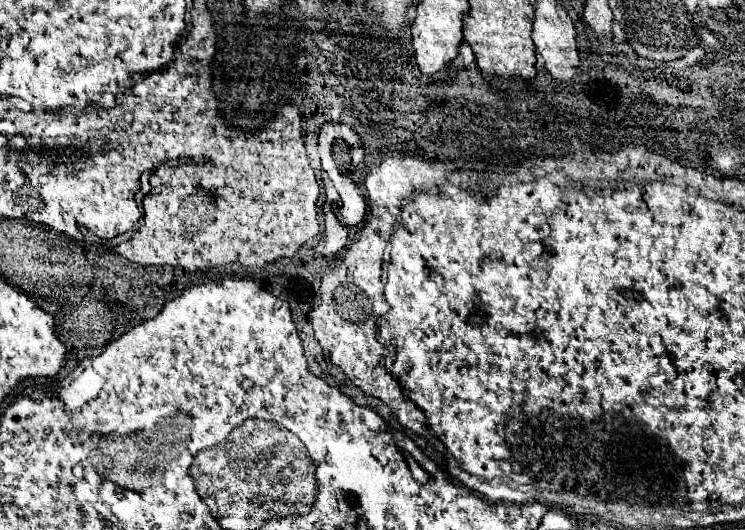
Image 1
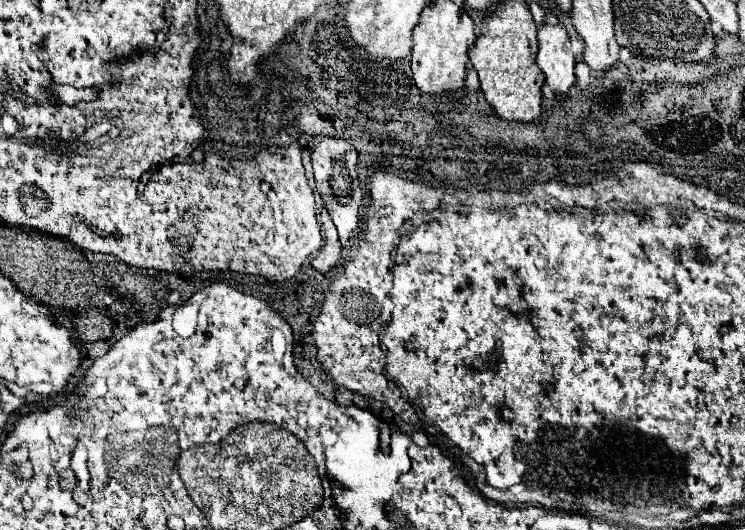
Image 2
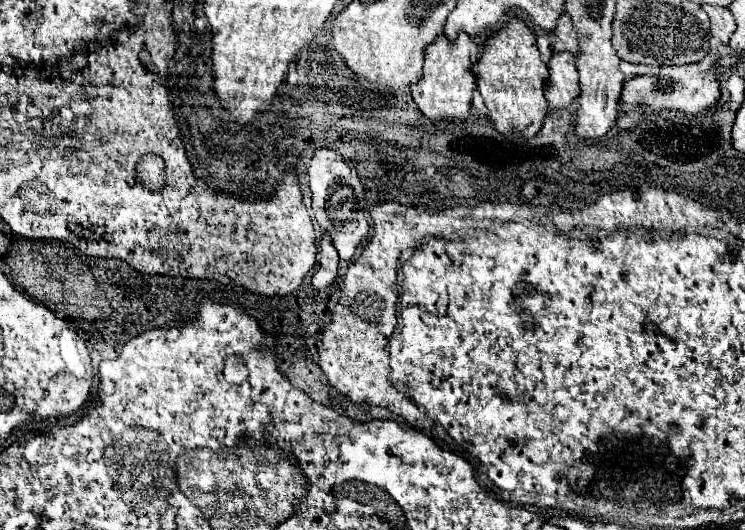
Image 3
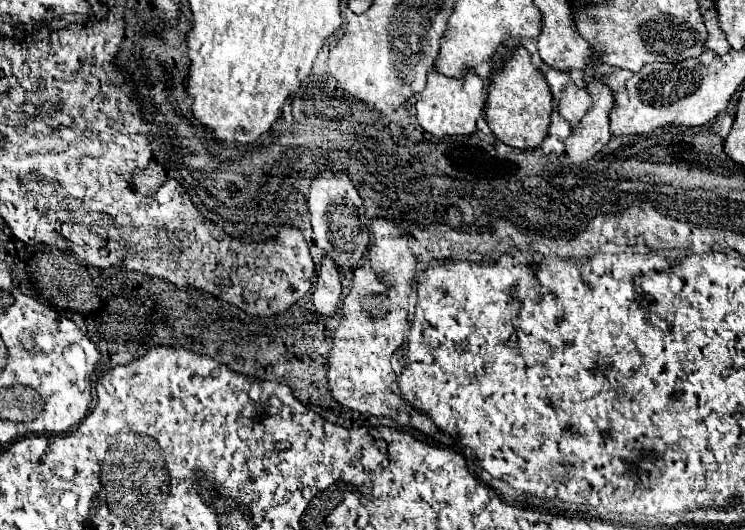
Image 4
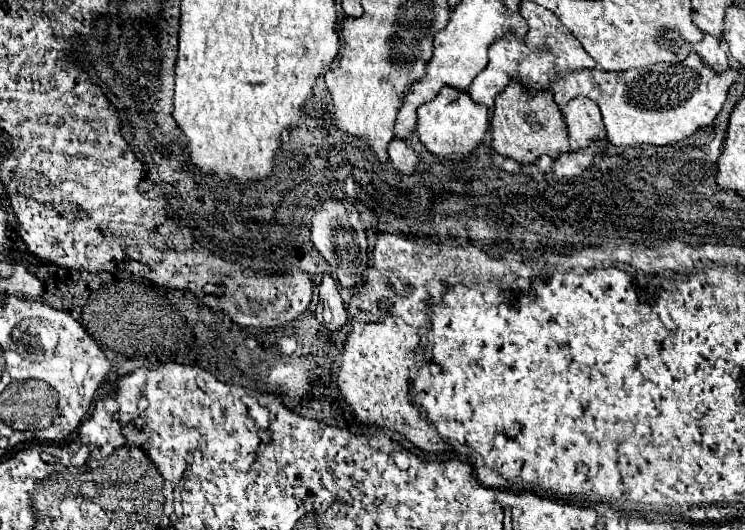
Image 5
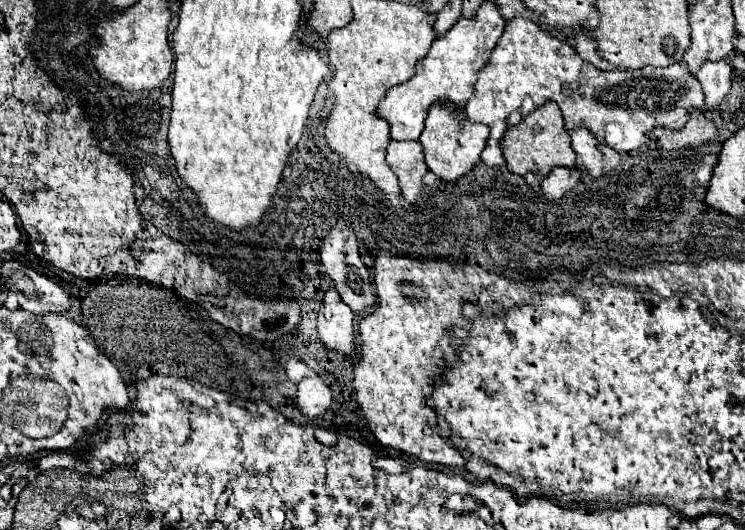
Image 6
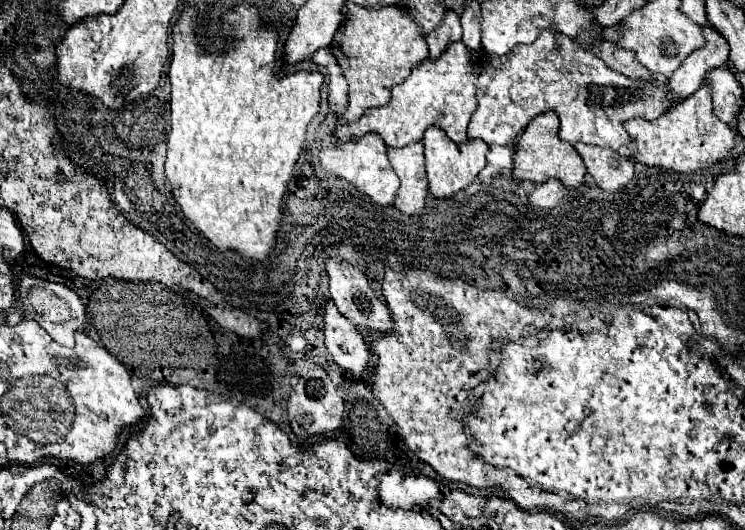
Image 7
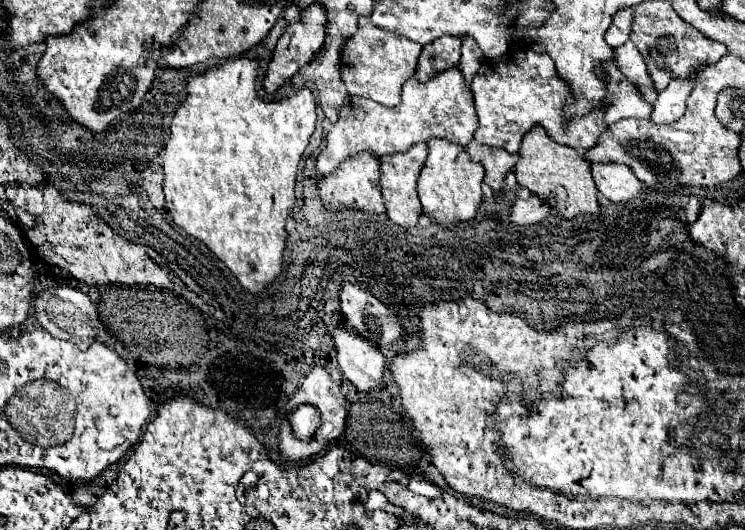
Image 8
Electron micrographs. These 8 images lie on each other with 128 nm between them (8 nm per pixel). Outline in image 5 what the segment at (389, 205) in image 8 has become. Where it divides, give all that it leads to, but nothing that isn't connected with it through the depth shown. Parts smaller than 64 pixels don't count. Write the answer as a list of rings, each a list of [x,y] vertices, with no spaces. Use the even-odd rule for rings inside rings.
[[[402,140],[390,142],[390,160],[394,162],[396,168],[418,168],[418,162],[420,162],[414,150],[408,148]]]

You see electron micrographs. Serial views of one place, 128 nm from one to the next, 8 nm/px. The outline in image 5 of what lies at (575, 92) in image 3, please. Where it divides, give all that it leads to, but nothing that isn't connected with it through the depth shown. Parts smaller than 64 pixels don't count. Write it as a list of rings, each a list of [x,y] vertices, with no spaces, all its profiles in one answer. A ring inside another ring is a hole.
[[[574,98],[564,106],[568,134],[576,148],[586,148],[592,138],[606,140],[600,108],[590,98]]]

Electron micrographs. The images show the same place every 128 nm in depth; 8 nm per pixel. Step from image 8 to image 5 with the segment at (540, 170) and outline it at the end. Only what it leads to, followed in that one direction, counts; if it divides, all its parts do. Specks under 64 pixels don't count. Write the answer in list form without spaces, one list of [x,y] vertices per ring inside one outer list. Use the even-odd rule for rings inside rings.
[[[512,80],[506,90],[496,96],[492,116],[490,116],[490,134],[492,148],[520,162],[534,162],[542,154],[558,158],[558,154],[570,150],[566,124],[560,108],[554,102],[552,92],[528,92],[520,80]]]

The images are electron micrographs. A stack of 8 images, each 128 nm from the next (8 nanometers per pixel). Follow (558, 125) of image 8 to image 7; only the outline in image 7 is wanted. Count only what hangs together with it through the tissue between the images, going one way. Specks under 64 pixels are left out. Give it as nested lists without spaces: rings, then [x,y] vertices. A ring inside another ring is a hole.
[[[542,30],[540,36],[532,44],[518,44],[506,56],[490,56],[488,64],[480,72],[476,80],[476,100],[478,108],[472,114],[468,124],[468,138],[482,138],[486,144],[502,144],[514,146],[516,136],[526,128],[526,124],[546,112],[554,110],[560,118],[558,136],[570,144],[586,142],[604,148],[612,148],[616,152],[624,150],[630,144],[630,136],[624,130],[624,122],[632,118],[658,120],[664,112],[674,108],[670,102],[670,86],[666,82],[648,82],[648,80],[632,80],[620,72],[610,70],[598,56],[586,52],[576,42],[572,42],[564,34],[556,34],[552,30]]]

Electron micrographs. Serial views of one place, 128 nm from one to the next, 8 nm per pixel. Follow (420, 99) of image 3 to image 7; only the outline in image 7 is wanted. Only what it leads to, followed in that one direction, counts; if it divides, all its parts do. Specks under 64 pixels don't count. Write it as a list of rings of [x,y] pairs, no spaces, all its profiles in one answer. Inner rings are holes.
[[[430,126],[424,132],[424,146],[426,146],[426,174],[428,174],[428,186],[430,192],[436,198],[448,198],[458,190],[468,188],[474,178],[478,176],[478,172],[484,168],[486,164],[486,142],[484,140],[466,140],[462,144],[452,142],[446,132],[438,126]]]

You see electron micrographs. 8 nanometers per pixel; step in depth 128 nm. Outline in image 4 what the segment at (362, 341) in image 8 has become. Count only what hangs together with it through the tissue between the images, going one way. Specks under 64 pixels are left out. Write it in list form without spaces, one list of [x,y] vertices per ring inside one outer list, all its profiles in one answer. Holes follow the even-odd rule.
[[[324,256],[314,292],[312,292],[312,302],[320,314],[334,314],[338,308],[340,300],[340,272],[336,262],[330,256]]]

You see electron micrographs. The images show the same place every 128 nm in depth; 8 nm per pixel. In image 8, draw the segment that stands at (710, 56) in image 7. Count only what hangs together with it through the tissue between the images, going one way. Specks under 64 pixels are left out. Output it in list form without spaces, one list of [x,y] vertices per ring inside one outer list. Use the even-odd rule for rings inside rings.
[[[694,76],[688,78],[676,78],[672,80],[660,94],[658,100],[654,102],[654,112],[652,120],[656,124],[670,124],[682,116],[686,110],[686,98],[690,96],[694,88]]]

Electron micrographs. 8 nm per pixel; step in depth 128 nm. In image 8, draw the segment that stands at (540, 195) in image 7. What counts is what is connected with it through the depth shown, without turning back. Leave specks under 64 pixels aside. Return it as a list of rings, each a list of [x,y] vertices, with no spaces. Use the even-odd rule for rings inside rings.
[[[532,194],[528,200],[516,200],[510,210],[510,222],[514,224],[536,224],[550,214],[552,206],[540,196]]]

